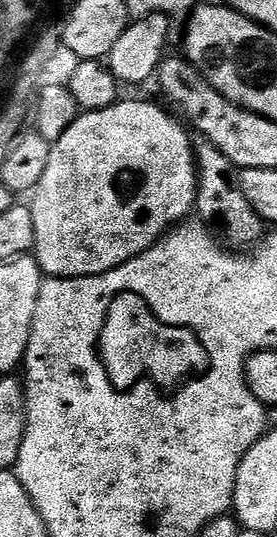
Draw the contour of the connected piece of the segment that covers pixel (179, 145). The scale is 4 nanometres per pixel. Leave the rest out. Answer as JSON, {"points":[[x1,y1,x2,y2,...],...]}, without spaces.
{"points":[[129,99,126,103,118,101,107,109,78,114,71,129,67,129,67,133,63,133,63,137,59,137,59,141,52,144,51,157,47,161,47,169,43,172,43,181,39,181,37,188,31,192,31,199,33,199,31,206,35,217,33,251,37,263,46,276,54,279,78,279,107,273,139,257,139,253,143,253,149,247,154,247,162,235,186,222,194,214,197,206,197,160,193,157,193,139,190,132,176,118,174,119,163,108,156,107,153,103,140,103,137,99]]}

